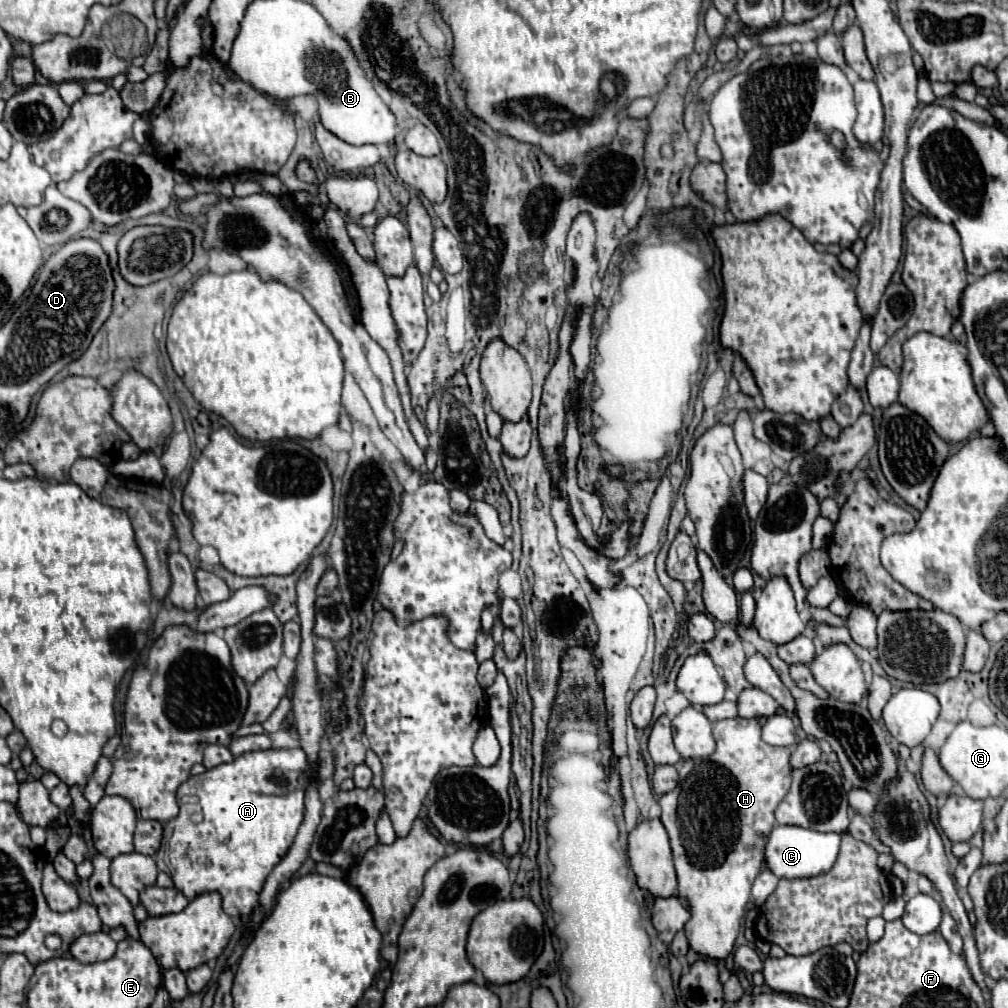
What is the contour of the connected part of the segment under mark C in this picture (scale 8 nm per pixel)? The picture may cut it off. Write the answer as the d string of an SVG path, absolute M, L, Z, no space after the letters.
M777 825L773 827L765 847L767 867L779 879L809 879L827 873L835 865L839 855L839 843L839 833L817 833L813 829L801 829L797 825Z

